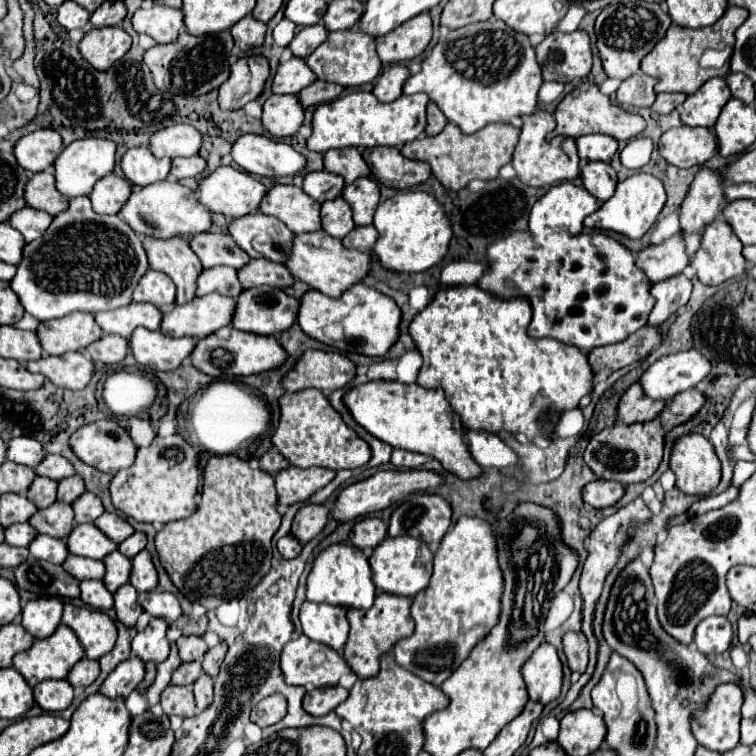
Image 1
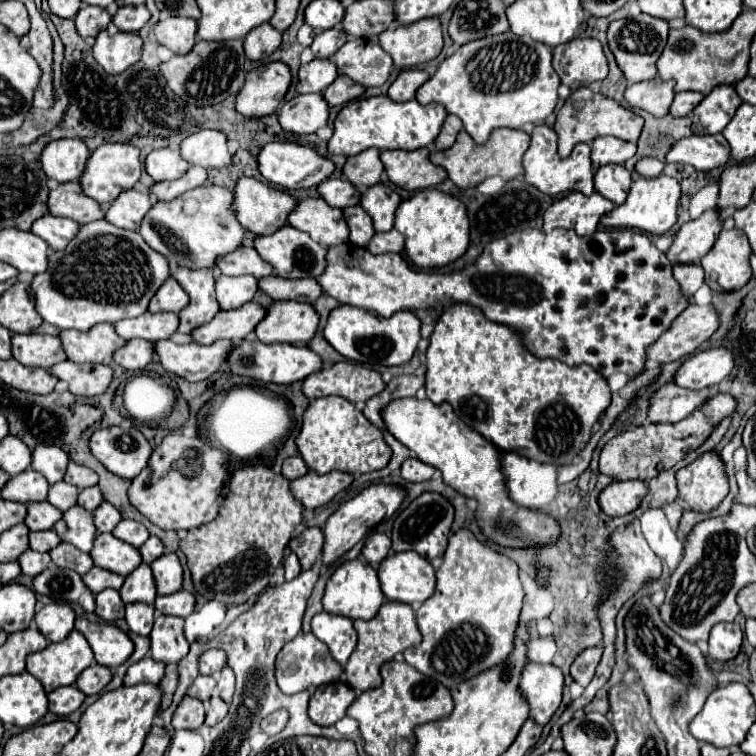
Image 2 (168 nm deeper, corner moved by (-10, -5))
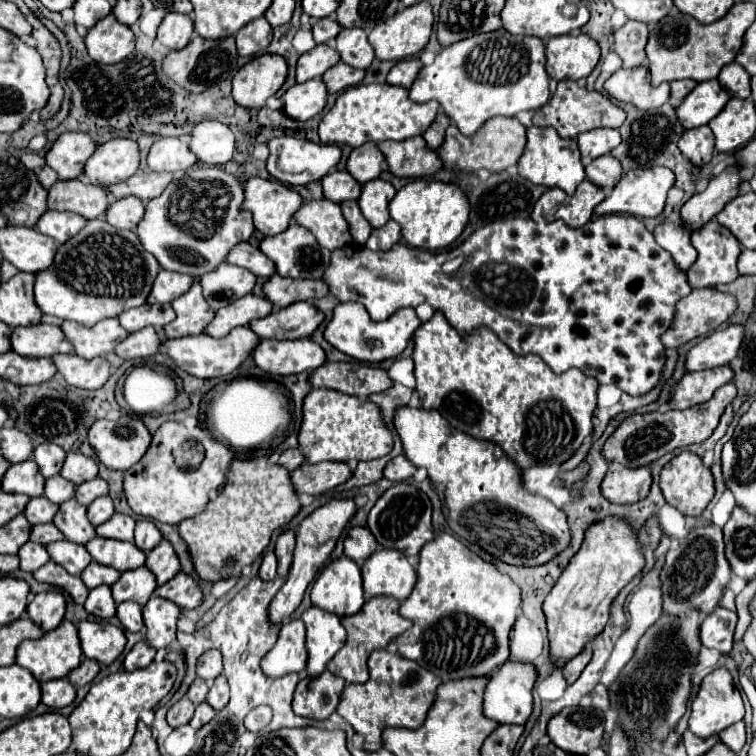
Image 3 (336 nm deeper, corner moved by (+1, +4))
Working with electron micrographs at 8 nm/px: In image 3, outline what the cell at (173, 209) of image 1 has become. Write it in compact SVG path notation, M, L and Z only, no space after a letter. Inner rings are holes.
M198 167L186 173L182 179L174 179L160 197L154 197L146 205L146 215L138 225L138 237L146 251L150 251L162 269L186 273L190 277L202 277L204 273L210 273L220 263L226 261L226 255L230 249L242 241L248 241L254 233L252 225L252 213L240 209L244 203L244 185L240 179L236 179L232 173L226 173L218 167Z

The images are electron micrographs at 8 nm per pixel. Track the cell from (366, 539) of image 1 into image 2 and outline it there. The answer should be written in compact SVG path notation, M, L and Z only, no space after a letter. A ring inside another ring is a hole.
M371 532L365 538L365 546L361 550L365 560L371 564L379 564L383 558L387 558L389 552L391 552L391 538L381 532Z

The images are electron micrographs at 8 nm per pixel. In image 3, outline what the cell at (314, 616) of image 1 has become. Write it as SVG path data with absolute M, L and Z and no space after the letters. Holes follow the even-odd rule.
M310 607L304 611L302 621L306 623L306 673L308 677L318 677L326 663L340 651L346 641L346 629L342 627L340 619L324 609Z

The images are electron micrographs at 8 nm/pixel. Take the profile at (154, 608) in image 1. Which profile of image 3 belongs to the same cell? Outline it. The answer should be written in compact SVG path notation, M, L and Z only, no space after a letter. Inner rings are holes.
M182 571L174 579L170 579L166 585L158 587L156 595L174 601L182 609L196 609L204 601L200 583Z

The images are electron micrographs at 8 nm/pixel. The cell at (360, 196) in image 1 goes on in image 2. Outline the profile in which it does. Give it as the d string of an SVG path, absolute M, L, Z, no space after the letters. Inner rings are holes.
M375 184L367 188L361 196L361 206L371 216L375 232L387 232L393 228L393 214L399 202L399 194L385 184Z

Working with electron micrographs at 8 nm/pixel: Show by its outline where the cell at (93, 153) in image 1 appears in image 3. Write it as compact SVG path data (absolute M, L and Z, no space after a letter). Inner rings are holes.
M112 139L88 159L84 175L98 187L108 187L132 177L140 167L140 149L132 139Z

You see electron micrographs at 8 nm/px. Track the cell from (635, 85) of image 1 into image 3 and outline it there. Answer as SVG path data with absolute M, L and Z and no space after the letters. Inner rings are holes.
M644 65L616 71L604 83L604 89L612 99L620 103L636 105L638 109L644 109L644 111L656 109L670 99L670 85L662 83L658 87L652 87L648 67Z

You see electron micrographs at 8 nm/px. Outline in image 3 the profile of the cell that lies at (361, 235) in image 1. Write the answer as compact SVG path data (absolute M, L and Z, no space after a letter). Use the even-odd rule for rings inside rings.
M388 221L384 227L374 229L366 247L372 251L388 251L392 245L402 241L402 233L400 233L400 225L396 221Z

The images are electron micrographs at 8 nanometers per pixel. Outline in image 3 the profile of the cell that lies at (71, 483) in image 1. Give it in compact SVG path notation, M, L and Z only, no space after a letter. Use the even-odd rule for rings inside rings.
M96 477L92 481L84 481L76 489L76 499L82 505L90 505L94 499L98 499L102 495L108 495L108 483L104 479L100 479L100 477Z

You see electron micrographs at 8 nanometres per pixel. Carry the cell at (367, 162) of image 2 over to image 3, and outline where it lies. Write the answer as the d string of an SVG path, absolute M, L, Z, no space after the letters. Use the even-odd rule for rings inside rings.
M364 143L362 147L356 147L348 157L348 173L358 183L368 183L372 179L378 179L384 165L384 153L374 143Z

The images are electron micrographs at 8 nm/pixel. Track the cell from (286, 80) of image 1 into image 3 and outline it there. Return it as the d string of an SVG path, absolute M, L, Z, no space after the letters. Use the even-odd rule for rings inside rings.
M316 45L312 51L300 55L296 67L296 81L304 83L308 79L320 79L326 69L340 61L340 53L330 45Z

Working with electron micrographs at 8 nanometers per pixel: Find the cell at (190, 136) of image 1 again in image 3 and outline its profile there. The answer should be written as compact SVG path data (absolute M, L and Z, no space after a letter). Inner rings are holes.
M202 121L192 131L190 149L202 163L224 165L234 155L234 133L220 121Z

